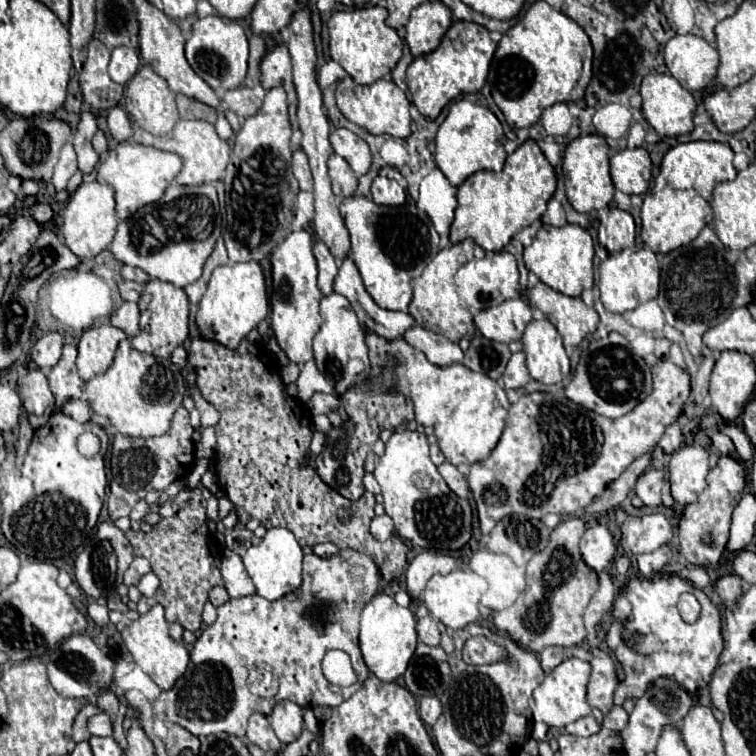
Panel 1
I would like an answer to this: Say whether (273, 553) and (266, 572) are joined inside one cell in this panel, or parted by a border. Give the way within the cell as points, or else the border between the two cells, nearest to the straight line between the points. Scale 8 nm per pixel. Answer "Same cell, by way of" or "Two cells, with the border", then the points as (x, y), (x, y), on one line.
Same cell, by way of (269, 562)

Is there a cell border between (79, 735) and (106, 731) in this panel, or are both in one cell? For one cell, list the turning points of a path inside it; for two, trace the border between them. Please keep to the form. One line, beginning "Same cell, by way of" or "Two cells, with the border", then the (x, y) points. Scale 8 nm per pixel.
Two cells, with the border (91, 736), (91, 733), (88, 731), (87, 728), (87, 722), (89, 716), (96, 714), (97, 712), (99, 712), (99, 710)

